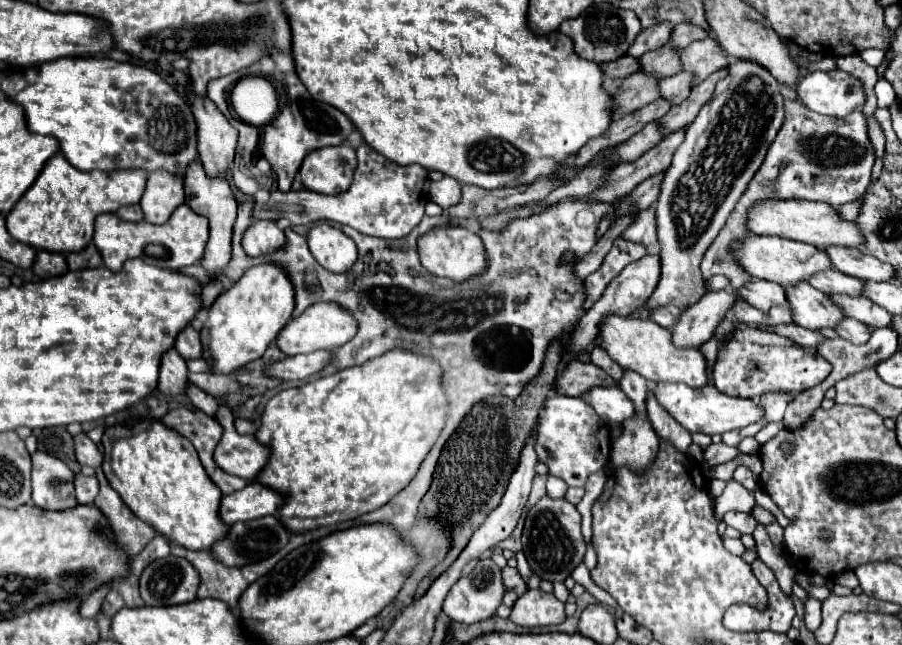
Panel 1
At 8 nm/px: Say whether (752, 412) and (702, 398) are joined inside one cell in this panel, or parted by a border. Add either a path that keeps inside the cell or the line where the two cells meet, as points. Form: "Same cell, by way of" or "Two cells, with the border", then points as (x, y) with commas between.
Same cell, by way of (704, 404)

